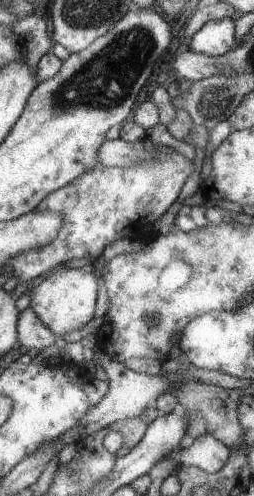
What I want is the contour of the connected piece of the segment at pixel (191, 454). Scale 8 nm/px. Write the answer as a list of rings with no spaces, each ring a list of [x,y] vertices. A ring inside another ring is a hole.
[[[205,434],[189,440],[184,450],[170,453],[169,457],[179,465],[195,466],[209,473],[217,473],[229,461],[230,447],[217,439],[216,435]]]

